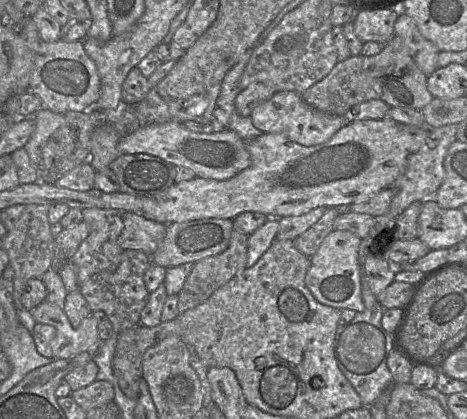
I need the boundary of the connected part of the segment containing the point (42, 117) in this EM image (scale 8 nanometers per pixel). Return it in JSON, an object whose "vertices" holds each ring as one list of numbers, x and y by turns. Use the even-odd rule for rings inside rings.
{"vertices":[[42,107,30,117,34,120,35,130,23,148,29,156,32,166,36,168,39,165,43,145,63,125,64,115]]}

